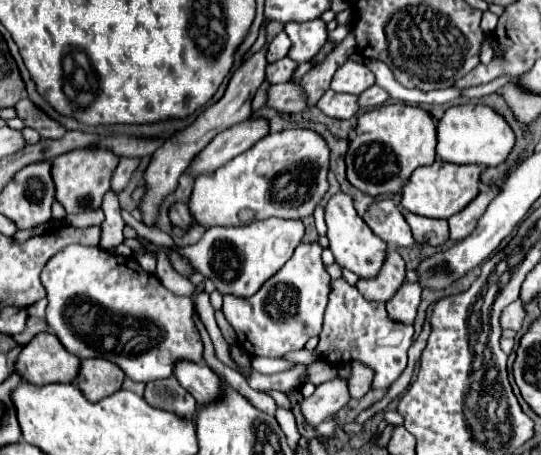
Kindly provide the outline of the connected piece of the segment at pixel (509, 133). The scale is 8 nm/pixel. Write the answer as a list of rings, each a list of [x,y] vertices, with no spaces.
[[[483,104],[451,106],[437,124],[437,156],[453,164],[479,164],[499,166],[507,160],[515,146],[515,132],[507,120],[493,108]]]

